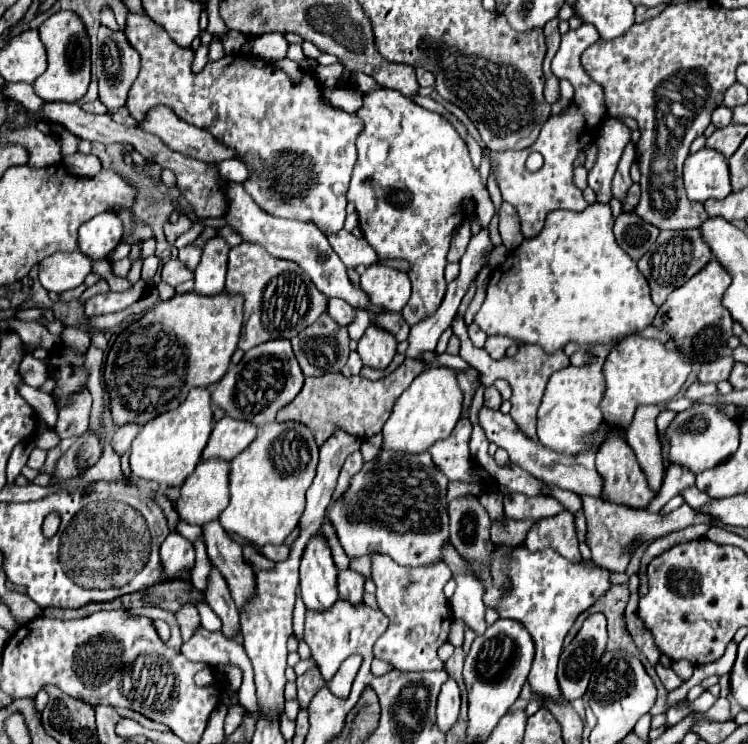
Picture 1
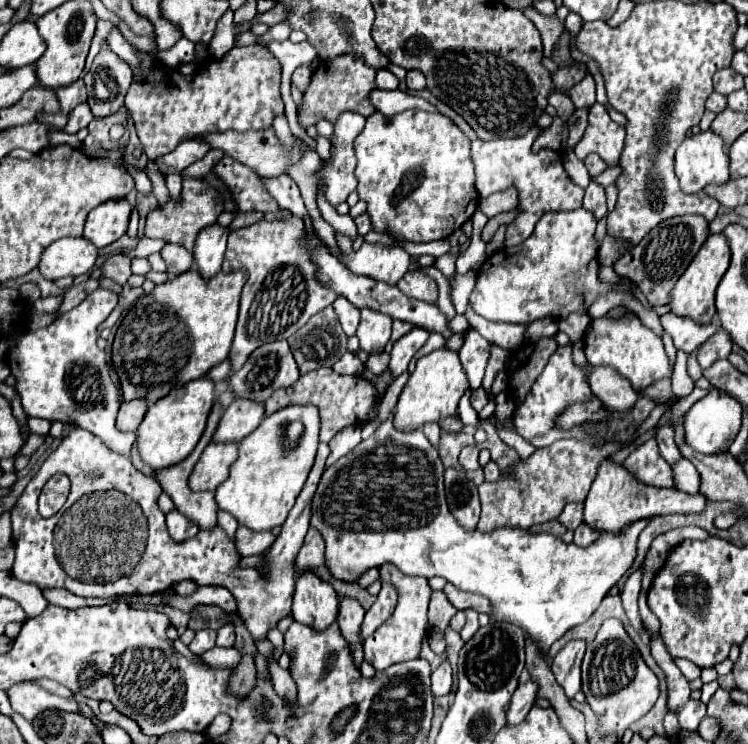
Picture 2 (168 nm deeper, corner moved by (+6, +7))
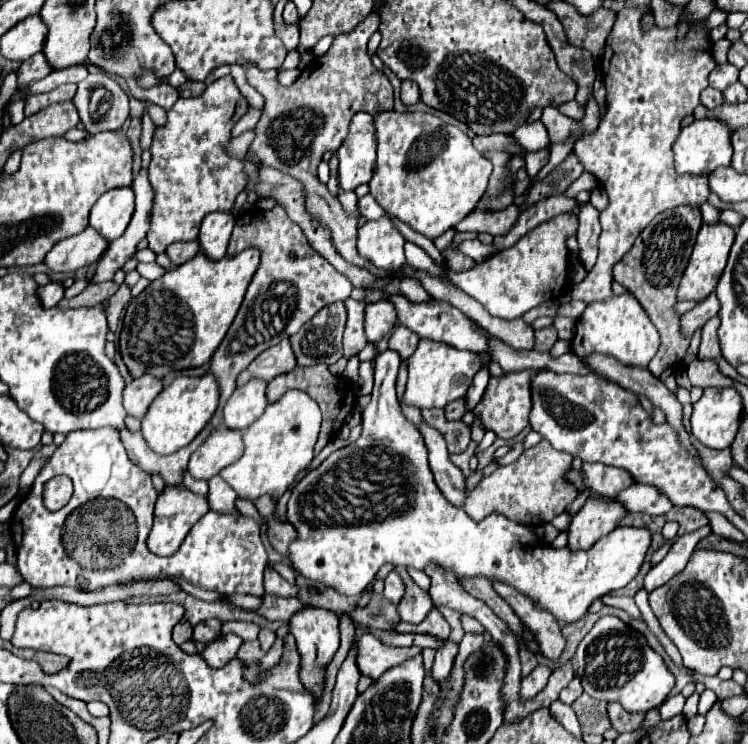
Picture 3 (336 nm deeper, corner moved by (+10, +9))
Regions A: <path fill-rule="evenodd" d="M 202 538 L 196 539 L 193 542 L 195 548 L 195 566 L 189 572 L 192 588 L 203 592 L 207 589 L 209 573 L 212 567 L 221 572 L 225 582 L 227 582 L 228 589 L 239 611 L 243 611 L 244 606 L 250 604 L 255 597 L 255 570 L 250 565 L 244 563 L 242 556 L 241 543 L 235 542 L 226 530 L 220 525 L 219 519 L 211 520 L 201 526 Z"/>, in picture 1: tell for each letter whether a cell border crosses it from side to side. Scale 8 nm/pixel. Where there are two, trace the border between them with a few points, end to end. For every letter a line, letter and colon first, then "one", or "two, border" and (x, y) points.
A: two, border (202, 538), (207, 558), (213, 566)

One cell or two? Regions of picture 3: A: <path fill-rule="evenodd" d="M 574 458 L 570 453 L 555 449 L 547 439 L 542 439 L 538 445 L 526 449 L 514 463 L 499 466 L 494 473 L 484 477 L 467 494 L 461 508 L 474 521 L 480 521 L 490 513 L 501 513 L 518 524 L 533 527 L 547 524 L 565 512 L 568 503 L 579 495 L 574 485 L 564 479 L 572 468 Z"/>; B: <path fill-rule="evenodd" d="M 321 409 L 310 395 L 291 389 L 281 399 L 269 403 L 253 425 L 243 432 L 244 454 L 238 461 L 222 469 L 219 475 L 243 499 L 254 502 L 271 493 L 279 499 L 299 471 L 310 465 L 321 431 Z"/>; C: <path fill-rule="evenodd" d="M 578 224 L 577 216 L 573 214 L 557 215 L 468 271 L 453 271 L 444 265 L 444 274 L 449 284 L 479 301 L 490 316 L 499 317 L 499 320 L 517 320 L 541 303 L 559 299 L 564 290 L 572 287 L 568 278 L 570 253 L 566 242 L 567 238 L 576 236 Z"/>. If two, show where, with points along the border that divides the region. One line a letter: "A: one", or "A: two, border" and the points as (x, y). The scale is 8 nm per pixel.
A: one
B: one
C: one

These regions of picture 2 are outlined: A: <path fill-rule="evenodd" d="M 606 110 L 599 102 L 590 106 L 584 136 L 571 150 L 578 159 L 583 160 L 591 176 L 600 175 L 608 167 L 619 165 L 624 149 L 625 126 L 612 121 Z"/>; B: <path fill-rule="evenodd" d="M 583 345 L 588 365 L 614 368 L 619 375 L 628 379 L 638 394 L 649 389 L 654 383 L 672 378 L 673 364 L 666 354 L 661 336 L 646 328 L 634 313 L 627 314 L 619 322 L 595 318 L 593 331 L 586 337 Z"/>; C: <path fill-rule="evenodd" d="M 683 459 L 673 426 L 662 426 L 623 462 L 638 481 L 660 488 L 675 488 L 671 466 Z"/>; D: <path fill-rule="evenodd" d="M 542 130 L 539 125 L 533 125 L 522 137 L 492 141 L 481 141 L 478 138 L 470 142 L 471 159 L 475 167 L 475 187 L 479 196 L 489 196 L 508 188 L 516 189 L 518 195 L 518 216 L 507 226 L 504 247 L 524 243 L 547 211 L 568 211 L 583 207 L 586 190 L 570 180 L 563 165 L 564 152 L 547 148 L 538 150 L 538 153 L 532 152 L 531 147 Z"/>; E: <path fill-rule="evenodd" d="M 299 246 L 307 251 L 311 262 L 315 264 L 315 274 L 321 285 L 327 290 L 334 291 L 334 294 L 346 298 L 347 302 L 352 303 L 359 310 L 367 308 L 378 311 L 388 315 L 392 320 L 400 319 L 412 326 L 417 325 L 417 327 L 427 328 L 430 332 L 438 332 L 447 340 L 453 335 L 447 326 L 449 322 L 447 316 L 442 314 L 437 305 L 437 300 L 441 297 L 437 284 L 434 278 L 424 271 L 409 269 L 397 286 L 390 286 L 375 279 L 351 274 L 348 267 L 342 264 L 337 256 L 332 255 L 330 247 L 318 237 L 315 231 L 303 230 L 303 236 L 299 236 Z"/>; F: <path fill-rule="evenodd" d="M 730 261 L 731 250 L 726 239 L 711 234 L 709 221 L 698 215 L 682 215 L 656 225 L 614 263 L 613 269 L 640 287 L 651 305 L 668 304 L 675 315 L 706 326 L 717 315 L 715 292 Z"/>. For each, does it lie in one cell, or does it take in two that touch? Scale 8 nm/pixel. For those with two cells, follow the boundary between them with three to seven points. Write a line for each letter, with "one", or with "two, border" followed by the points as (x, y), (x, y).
A: two, border (583, 160), (590, 152), (593, 152), (600, 157), (607, 167)
B: one
C: two, border (655, 435), (659, 452), (670, 466)
D: one
E: two, border (397, 285), (408, 297), (436, 304)
F: two, border (711, 234), (675, 281), (668, 293), (668, 303)

